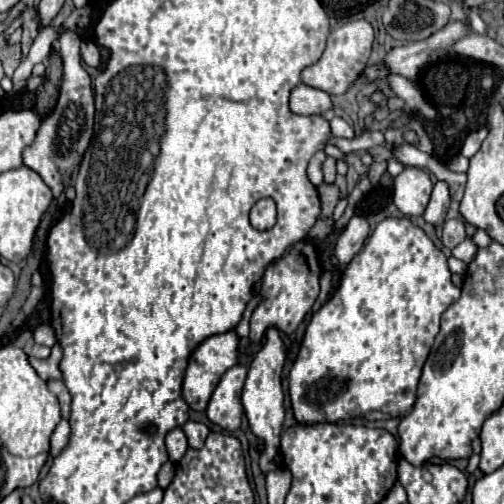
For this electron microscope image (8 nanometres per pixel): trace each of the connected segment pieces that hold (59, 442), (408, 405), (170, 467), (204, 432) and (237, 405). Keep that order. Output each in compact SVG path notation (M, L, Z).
M62 419L62 421L56 425L54 433L52 433L52 449L50 449L50 453L52 453L52 455L58 455L58 451L62 451L62 447L66 445L68 435L70 435L68 419Z
M388 217L382 223L378 223L378 227L374 229L374 233L368 237L366 245L362 247L362 251L352 259L350 267L342 273L340 277L340 287L336 289L336 293L320 307L320 311L316 311L306 327L298 357L292 365L290 371L290 397L292 397L292 409L294 409L294 417L298 423L320 423L324 419L324 411L322 407L326 407L326 423L336 423L340 419L346 417L364 417L364 419L394 419L394 417L404 417L412 411L414 401L416 401L416 387L418 387L418 379L422 373L422 365L430 353L430 347L434 343L434 337L438 333L440 327L440 317L442 311L446 311L446 307L450 307L450 303L458 301L460 289L452 285L450 281L450 269L448 269L448 261L446 255L428 239L428 235L416 227L410 219L396 219L396 217Z
M168 461L168 463L162 465L162 469L160 469L160 473L158 473L158 485L160 485L162 489L166 489L166 487L170 485L172 477L174 477L174 463Z
M188 421L184 425L184 431L186 431L188 443L190 443L192 449L202 449L204 441L206 441L206 437L210 433L210 429L204 423L196 423L196 421Z
M234 365L230 367L218 387L214 389L210 403L208 403L208 419L216 425L220 425L226 431L236 431L242 423L242 403L240 403L240 393L244 387L244 379L246 379L248 369L244 365Z

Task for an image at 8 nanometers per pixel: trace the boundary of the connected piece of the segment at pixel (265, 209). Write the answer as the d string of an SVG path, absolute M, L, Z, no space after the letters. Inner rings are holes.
M260 199L250 211L250 223L256 229L268 229L268 223L274 223L276 203L272 199Z

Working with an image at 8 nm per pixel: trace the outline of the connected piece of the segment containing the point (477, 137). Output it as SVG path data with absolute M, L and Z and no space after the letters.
M488 126L470 133L465 139L460 154L464 157L470 159L472 158L480 149L483 140L486 139L490 129Z

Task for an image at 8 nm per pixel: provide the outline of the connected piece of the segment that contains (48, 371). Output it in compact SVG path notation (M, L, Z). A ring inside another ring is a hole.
M58 343L52 347L52 355L48 359L36 359L36 357L28 357L30 365L34 367L34 371L44 379L62 379L62 375L58 375L58 359L62 357L62 349L58 347Z

